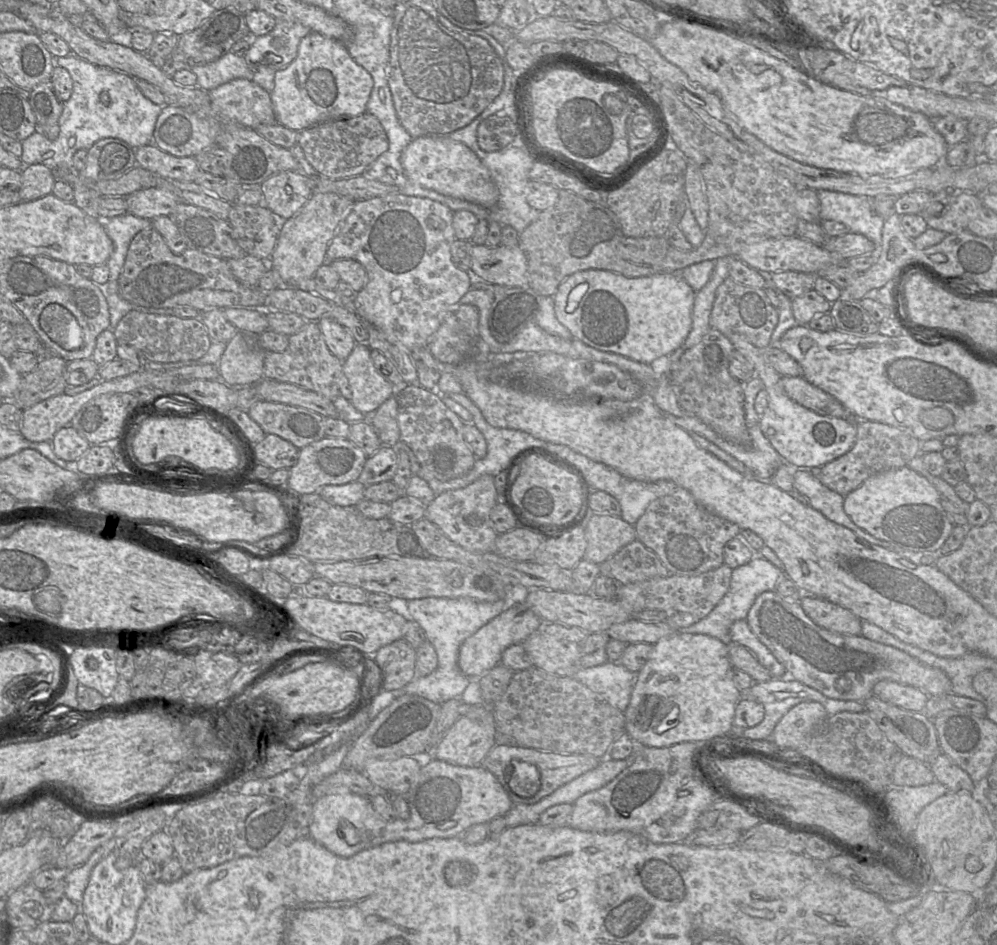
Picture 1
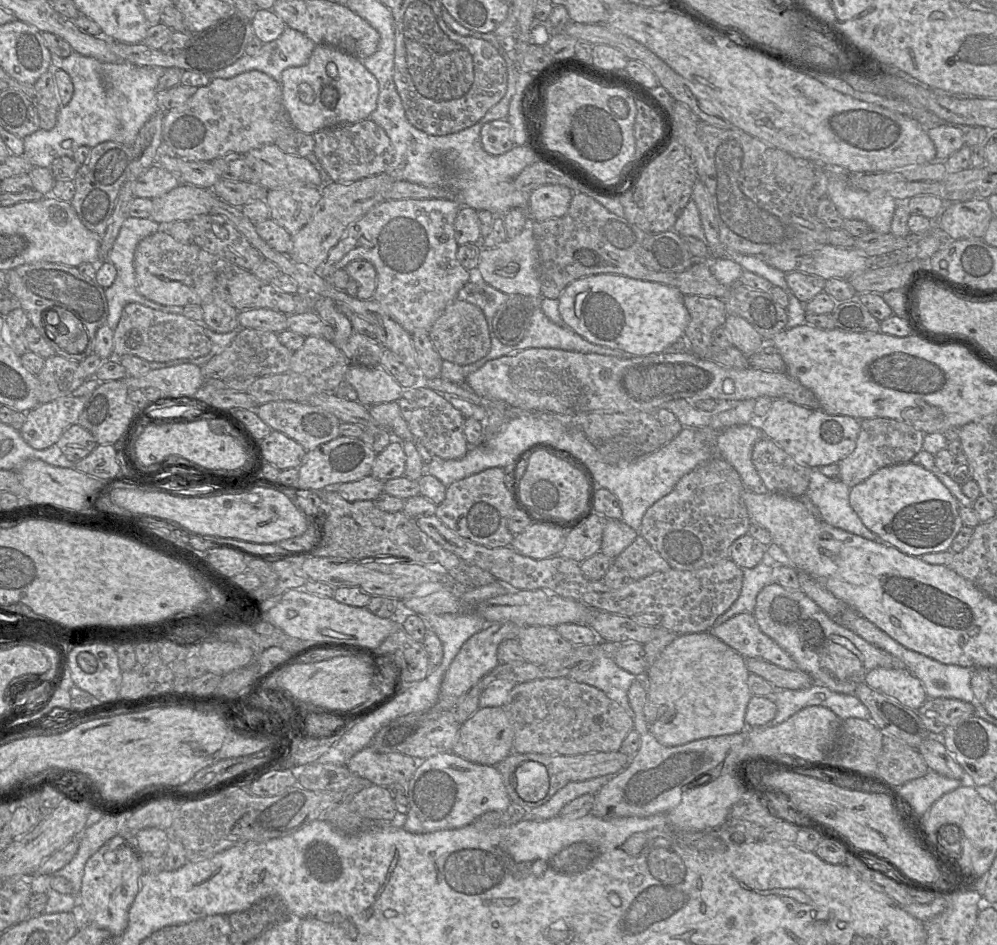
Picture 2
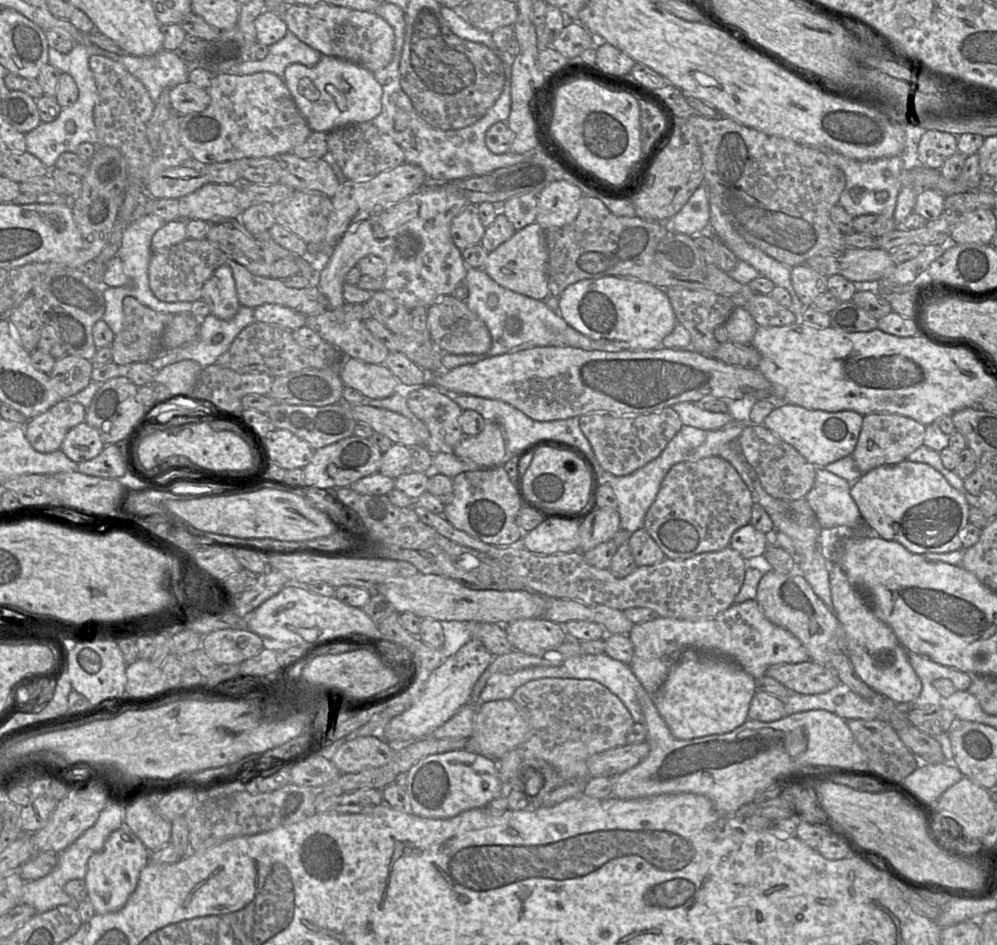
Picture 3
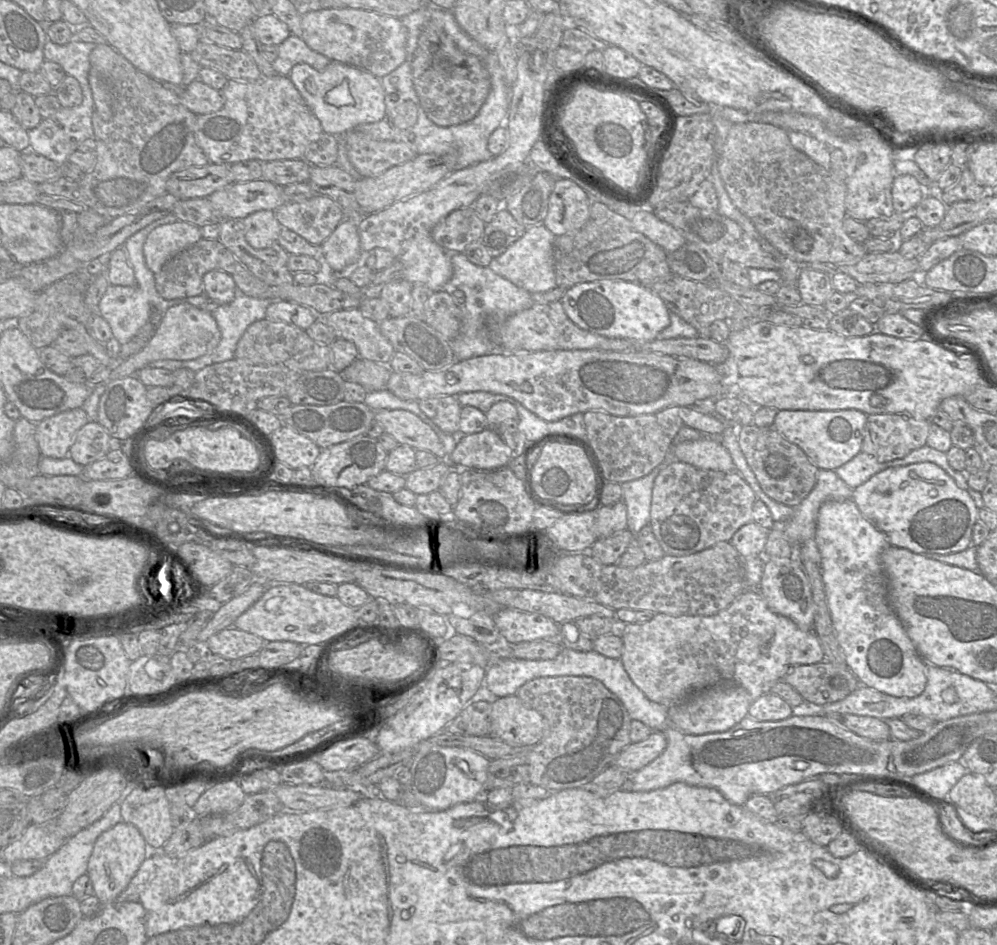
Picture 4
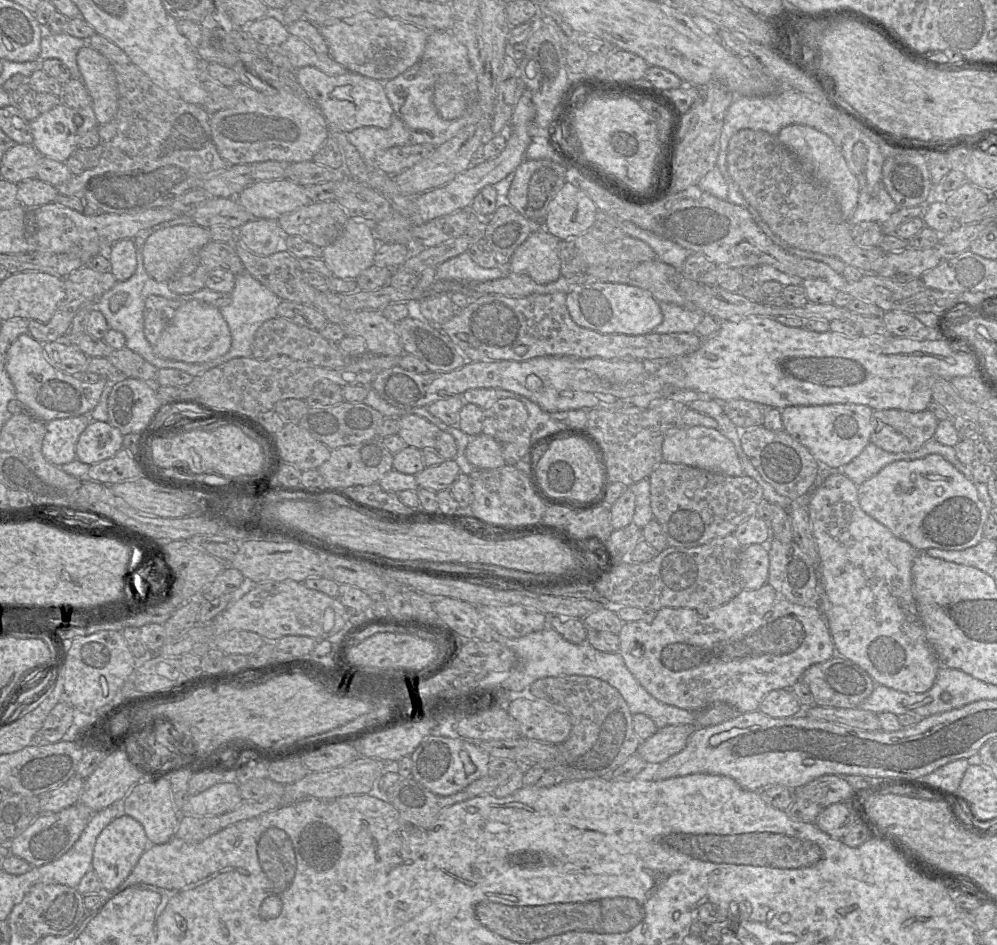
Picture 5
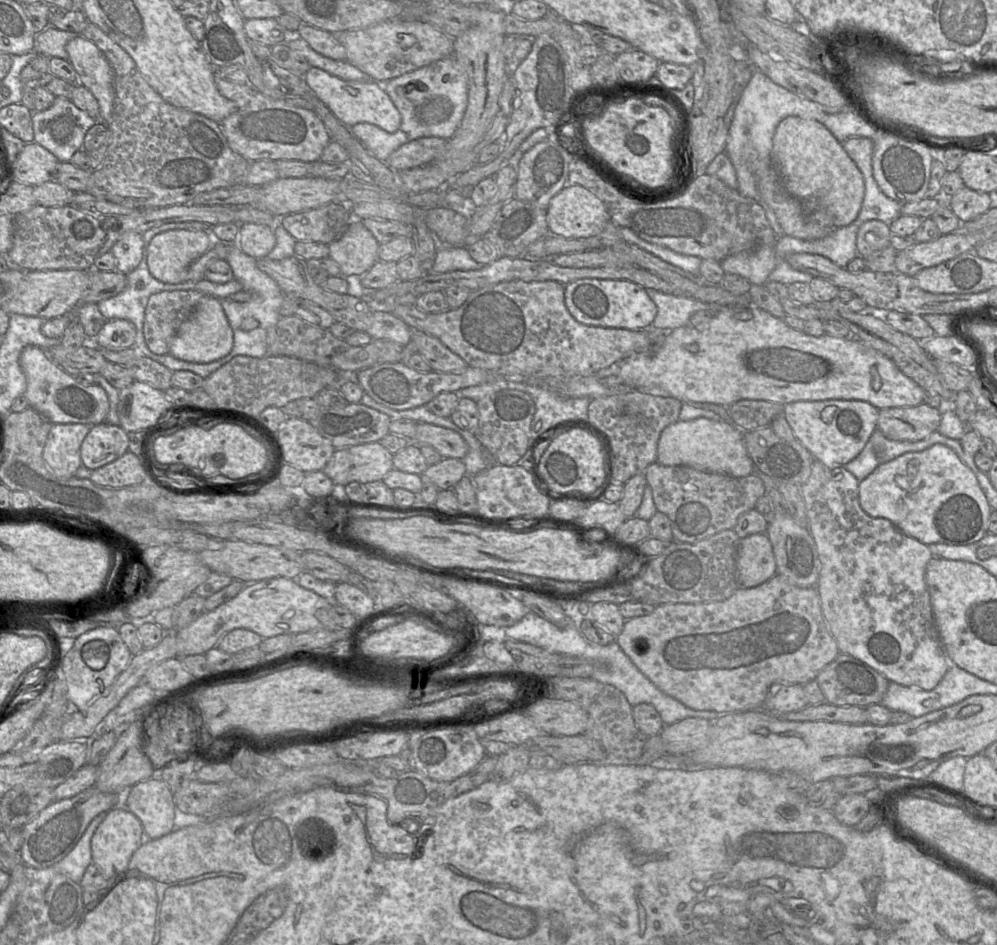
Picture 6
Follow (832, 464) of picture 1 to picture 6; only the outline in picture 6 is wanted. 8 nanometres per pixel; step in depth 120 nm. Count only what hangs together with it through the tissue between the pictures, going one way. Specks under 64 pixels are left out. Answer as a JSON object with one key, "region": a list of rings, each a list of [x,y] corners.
{"region":[[[924,403],[914,407],[880,409],[877,430],[887,439],[917,442],[937,431],[942,410]]]}

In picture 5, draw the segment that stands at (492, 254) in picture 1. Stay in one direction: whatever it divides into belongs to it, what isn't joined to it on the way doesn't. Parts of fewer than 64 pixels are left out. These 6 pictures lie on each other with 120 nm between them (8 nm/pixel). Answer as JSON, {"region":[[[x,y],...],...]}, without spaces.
{"region":[[[546,229],[532,233],[513,253],[507,270],[549,284],[561,276],[560,240]]]}

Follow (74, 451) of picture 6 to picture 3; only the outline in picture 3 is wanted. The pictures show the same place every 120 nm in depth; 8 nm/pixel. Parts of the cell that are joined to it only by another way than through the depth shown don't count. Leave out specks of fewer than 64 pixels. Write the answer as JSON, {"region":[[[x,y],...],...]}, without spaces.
{"region":[[[61,399],[42,414],[28,420],[25,435],[40,453],[61,449],[70,429],[85,421],[86,408],[74,400]]]}

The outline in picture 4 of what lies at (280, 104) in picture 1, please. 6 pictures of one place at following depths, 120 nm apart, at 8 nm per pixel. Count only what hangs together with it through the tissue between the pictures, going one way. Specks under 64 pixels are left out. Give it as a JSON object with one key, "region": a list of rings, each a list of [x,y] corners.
{"region":[[[331,61],[322,71],[300,63],[291,69],[288,77],[320,121],[324,133],[343,136],[359,125],[378,122],[385,116],[385,91],[381,78],[368,71],[337,61]]]}

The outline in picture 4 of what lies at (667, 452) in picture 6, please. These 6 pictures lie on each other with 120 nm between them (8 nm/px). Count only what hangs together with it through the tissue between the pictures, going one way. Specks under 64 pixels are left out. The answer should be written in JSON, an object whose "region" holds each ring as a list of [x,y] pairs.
{"region":[[[709,438],[684,441],[672,446],[674,459],[702,470],[732,472],[734,463],[721,442]]]}

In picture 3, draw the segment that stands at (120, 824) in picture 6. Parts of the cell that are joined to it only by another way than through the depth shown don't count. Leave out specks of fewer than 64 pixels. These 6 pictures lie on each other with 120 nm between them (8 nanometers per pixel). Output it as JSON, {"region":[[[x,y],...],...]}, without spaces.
{"region":[[[124,823],[108,836],[102,849],[88,859],[84,878],[88,899],[92,902],[95,913],[116,912],[124,907],[137,886],[140,871],[149,862],[149,854],[150,851],[142,841]]]}

